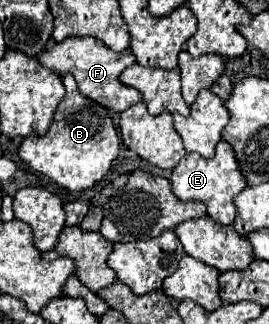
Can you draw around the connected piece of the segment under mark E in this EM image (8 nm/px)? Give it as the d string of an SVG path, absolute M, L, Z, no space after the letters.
M220 141L216 145L216 155L212 159L204 159L198 153L184 155L184 159L172 169L170 185L172 185L172 193L180 201L200 201L206 205L206 213L214 221L218 221L222 225L232 225L232 221L236 217L236 207L234 207L232 199L246 187L246 179L238 169L232 145Z

